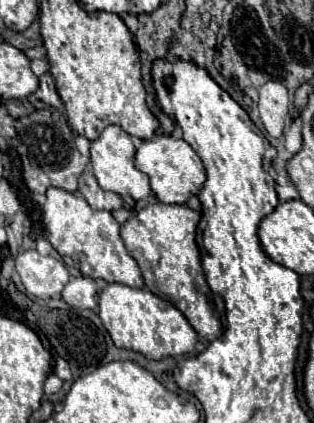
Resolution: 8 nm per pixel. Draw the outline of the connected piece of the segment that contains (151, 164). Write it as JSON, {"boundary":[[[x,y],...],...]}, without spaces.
{"boundary":[[[158,135],[144,141],[136,151],[136,167],[150,177],[150,187],[162,203],[186,203],[192,195],[200,193],[206,181],[206,171],[196,151],[184,139],[174,139],[170,135]]]}

